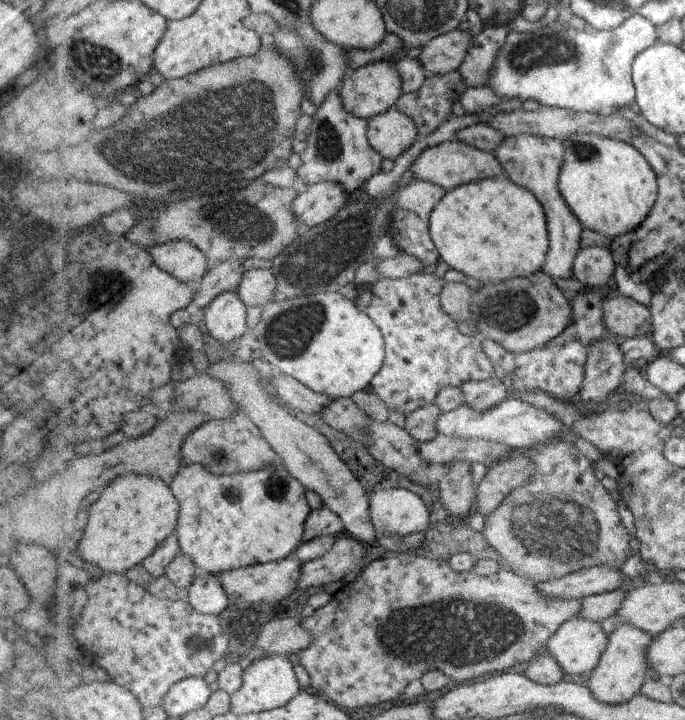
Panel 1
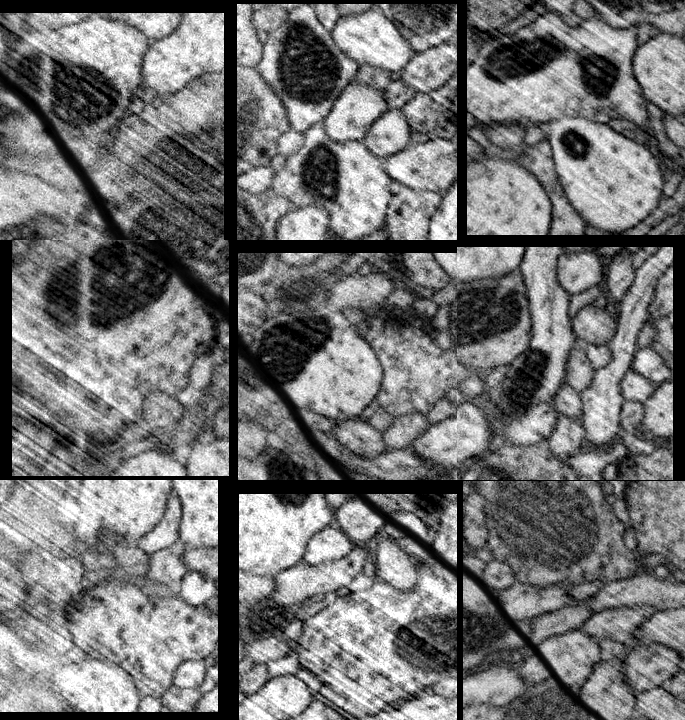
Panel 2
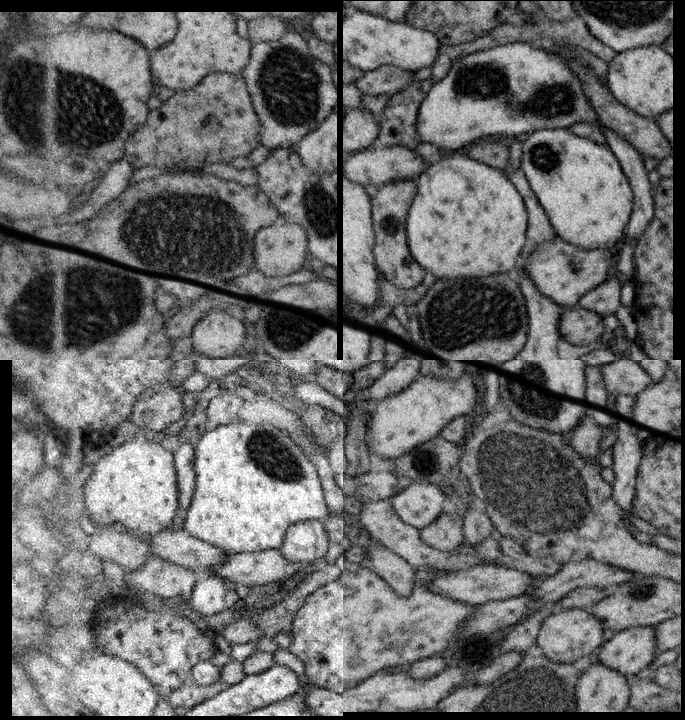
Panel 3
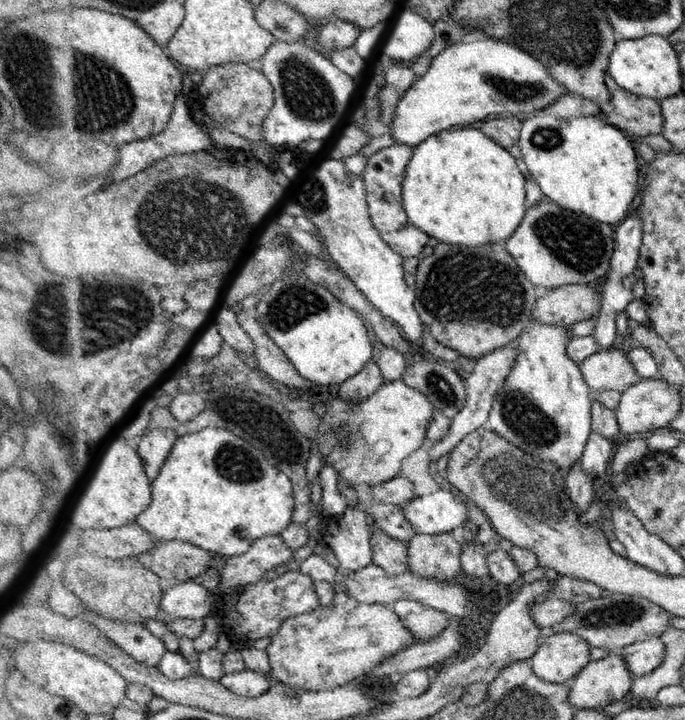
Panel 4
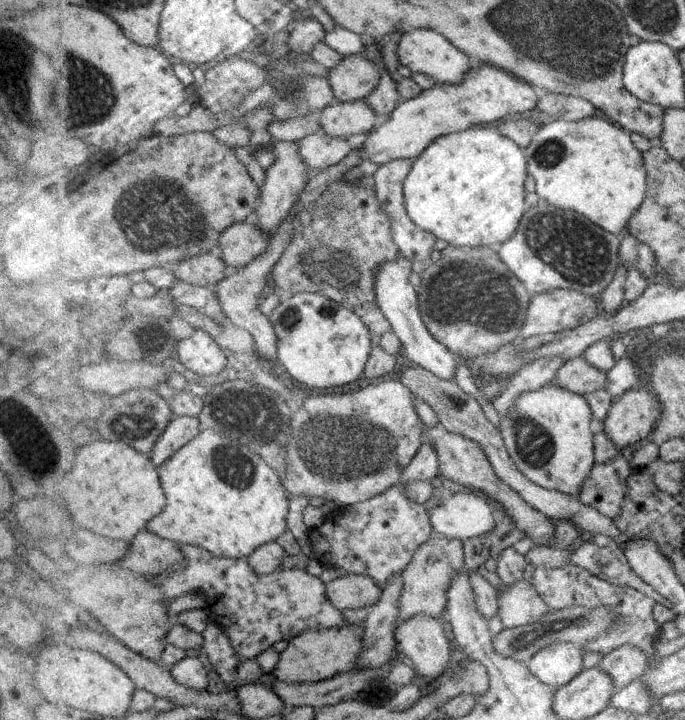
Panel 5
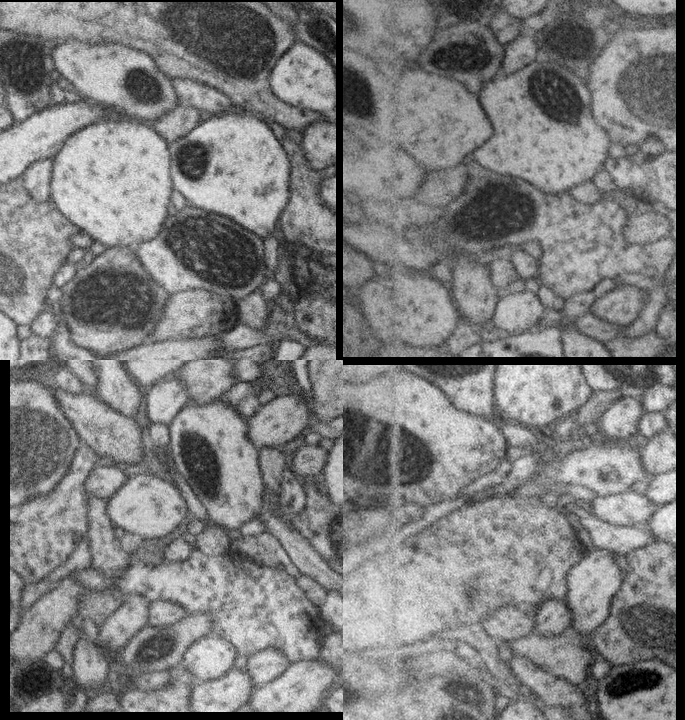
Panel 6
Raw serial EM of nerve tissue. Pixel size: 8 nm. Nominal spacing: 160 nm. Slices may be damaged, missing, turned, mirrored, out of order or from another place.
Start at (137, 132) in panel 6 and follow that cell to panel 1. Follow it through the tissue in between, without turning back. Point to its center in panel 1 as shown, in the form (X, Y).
(492, 229)

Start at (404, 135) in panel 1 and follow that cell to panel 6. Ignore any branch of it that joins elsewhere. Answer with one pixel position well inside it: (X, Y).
(665, 488)

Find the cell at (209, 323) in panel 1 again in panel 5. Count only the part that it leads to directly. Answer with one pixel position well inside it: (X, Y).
(202, 354)

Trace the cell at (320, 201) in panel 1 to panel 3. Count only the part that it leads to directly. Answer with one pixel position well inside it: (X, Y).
(280, 250)

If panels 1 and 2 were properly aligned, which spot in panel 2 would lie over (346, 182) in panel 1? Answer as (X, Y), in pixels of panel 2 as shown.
(347, 192)

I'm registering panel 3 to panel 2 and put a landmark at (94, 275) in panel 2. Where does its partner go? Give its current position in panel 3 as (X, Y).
(67, 294)

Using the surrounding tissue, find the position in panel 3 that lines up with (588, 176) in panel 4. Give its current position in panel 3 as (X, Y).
(580, 194)

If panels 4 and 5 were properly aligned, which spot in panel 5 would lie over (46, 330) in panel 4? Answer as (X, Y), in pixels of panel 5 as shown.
(33, 322)

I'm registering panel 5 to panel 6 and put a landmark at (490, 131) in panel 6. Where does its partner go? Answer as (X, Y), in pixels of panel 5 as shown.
(157, 495)

